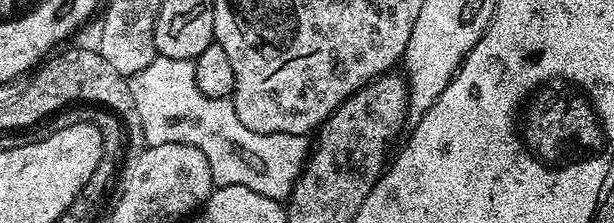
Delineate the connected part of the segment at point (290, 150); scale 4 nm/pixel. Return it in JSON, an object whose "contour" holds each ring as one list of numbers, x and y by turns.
{"contour":[[155,59,142,73,131,76,126,95,140,118,140,131,149,147,167,143,185,143,202,149,210,165,213,184,246,185,262,197,287,200,296,178,303,171,310,154,308,135,290,133,254,133,238,121,236,110,228,99,211,99,201,94,193,80,193,60]]}

